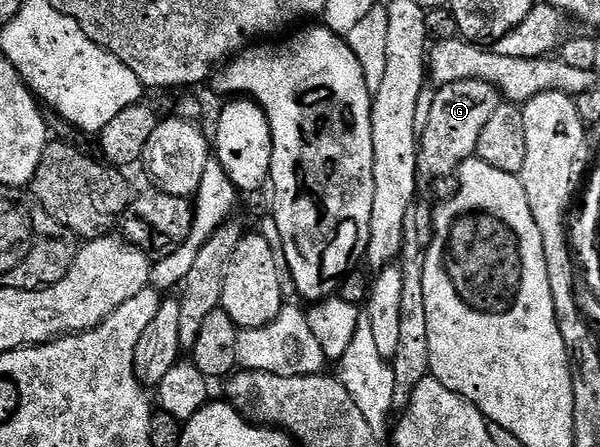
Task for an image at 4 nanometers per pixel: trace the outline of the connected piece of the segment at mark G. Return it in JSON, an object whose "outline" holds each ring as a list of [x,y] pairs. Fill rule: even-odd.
{"outline":[[[464,80],[442,84],[437,88],[435,102],[431,106],[431,114],[427,122],[420,125],[419,143],[417,146],[417,178],[418,181],[441,180],[444,176],[452,177],[460,168],[462,160],[471,160],[476,157],[479,146],[479,134],[483,134],[483,126],[491,119],[491,114],[503,103],[503,97],[495,86],[482,80]]]}

